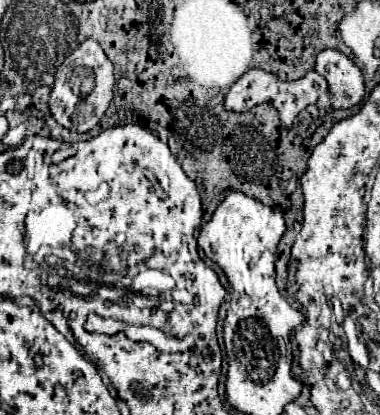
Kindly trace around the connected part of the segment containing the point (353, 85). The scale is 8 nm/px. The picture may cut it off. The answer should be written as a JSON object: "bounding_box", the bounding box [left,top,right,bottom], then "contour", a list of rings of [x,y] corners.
{"bounding_box":[316,49,364,109],"contour":[[[326,49],[316,59],[316,71],[328,81],[332,109],[350,109],[364,99],[362,71],[340,51]]]}

